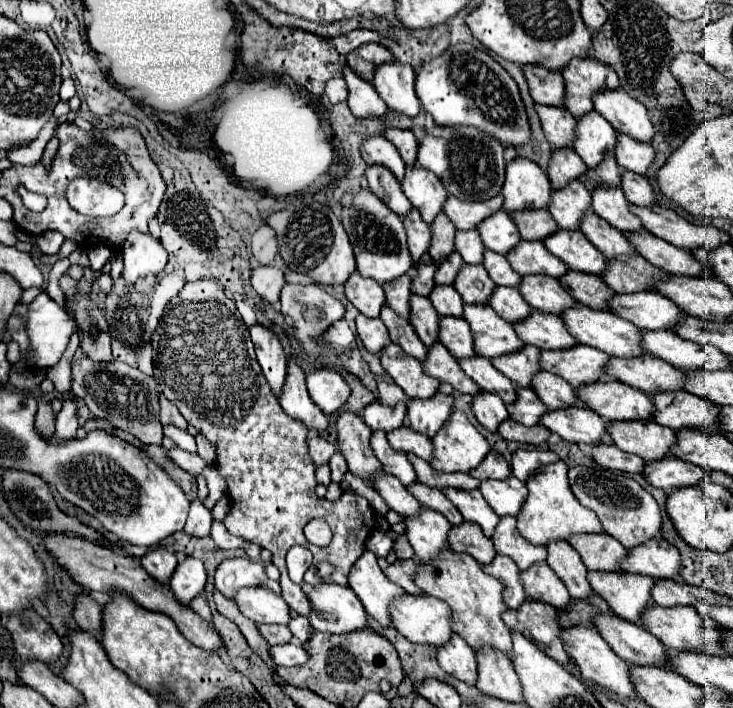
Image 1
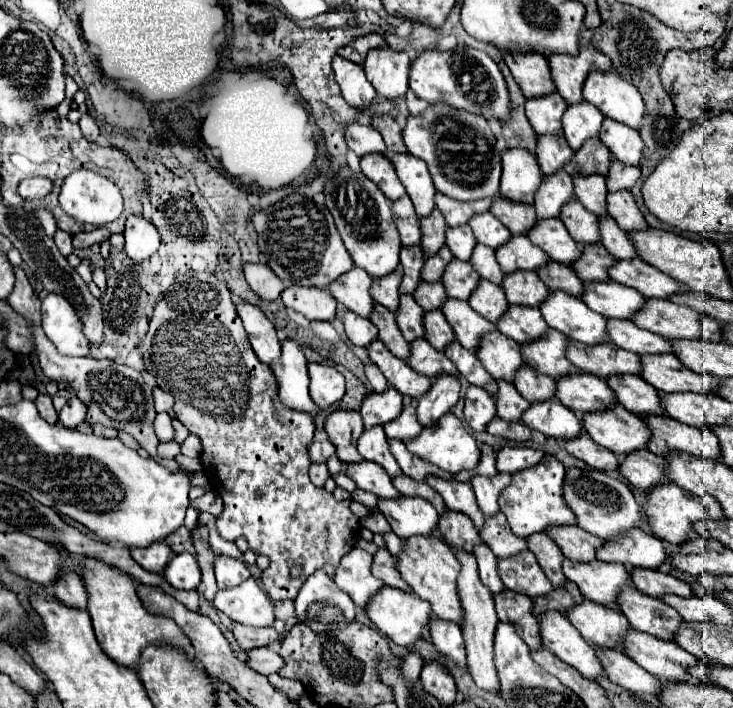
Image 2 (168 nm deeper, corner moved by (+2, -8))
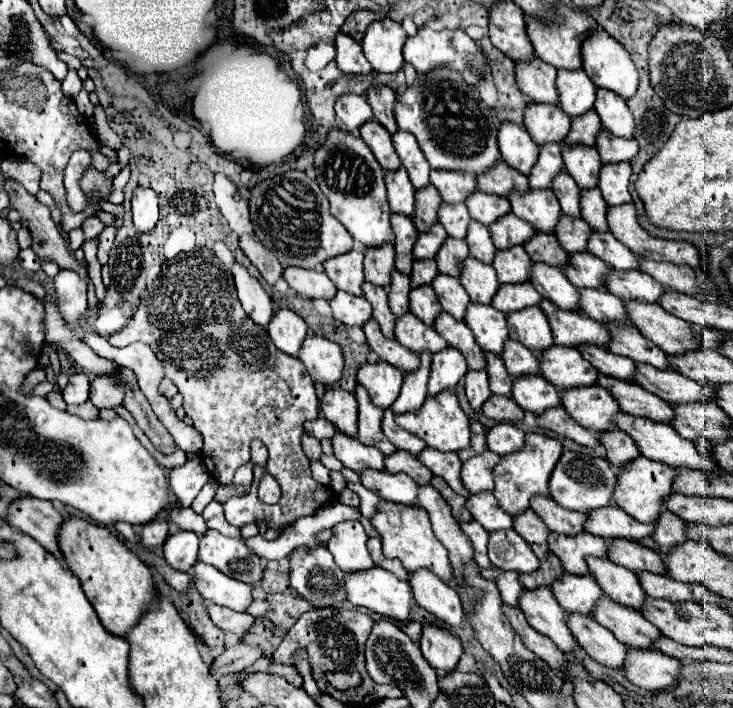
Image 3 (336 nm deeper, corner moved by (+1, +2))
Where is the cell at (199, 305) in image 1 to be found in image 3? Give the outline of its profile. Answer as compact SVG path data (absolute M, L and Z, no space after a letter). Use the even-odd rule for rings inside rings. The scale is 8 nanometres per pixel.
M201 250L201 256L177 256L175 266L165 264L165 268L161 268L159 278L147 288L135 316L121 332L115 332L109 342L119 348L145 342L155 356L165 356L167 334L175 334L175 340L167 342L165 376L179 388L185 414L203 434L205 444L201 458L209 474L219 484L227 486L233 482L235 470L249 462L249 446L255 438L269 450L265 468L253 468L249 492L229 498L223 504L227 522L241 528L265 520L269 528L283 532L299 518L335 504L331 488L313 480L309 458L301 450L303 424L319 418L319 400L313 382L301 360L277 352L267 330L257 328L257 324L245 316L237 300L231 272L223 268L221 260L215 258L211 250ZM177 288L181 300L181 332L175 332ZM293 384L297 384L297 390L289 390ZM263 472L275 476L281 486L277 504L265 504L257 498L257 484Z

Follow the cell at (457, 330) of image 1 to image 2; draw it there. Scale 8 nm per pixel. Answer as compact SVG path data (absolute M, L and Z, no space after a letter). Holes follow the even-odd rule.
M426 310L424 312L424 338L436 350L444 350L446 344L454 342L454 332L440 310Z

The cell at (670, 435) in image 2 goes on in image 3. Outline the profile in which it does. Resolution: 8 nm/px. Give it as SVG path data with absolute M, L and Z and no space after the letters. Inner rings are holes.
M599 374L599 386L613 392L615 400L619 402L625 414L643 416L647 420L663 422L663 424L671 424L671 420L675 420L673 408L661 398L657 398L655 394L641 388L639 384L617 384L617 380L605 380Z

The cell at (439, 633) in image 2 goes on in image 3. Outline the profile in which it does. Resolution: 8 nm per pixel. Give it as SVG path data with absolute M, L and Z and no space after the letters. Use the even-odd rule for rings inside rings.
M421 570L411 574L409 584L413 588L413 596L421 608L431 612L439 622L457 628L465 614L461 608L461 600L453 586L441 582L433 572Z

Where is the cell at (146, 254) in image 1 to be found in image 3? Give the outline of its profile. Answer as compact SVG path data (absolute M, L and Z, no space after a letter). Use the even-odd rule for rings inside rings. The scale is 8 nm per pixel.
M137 188L133 192L133 224L137 232L151 232L157 226L159 220L159 206L157 206L157 194L151 188Z

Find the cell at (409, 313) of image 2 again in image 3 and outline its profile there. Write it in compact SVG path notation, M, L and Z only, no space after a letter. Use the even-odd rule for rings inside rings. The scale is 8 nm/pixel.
M393 272L393 280L389 286L389 306L395 316L405 316L409 312L409 276L401 276L399 272Z

